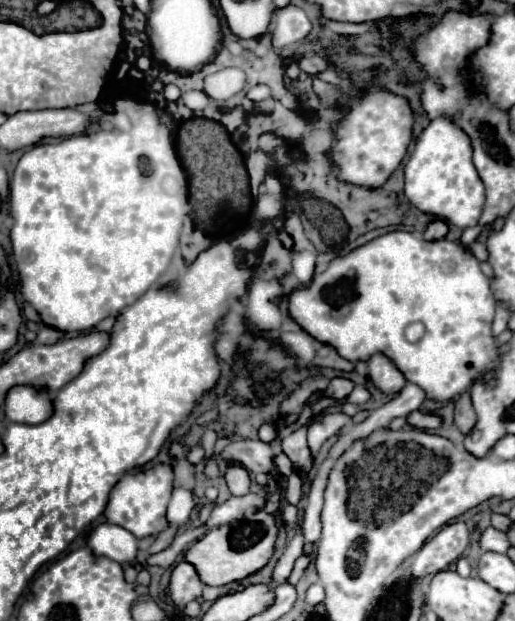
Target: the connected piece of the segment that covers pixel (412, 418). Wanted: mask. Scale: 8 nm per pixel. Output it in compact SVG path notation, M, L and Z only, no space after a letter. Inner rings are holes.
M416 410L416 412L408 414L408 424L422 428L422 430L428 430L428 428L440 428L444 424L444 420L438 414L424 414L424 412Z

